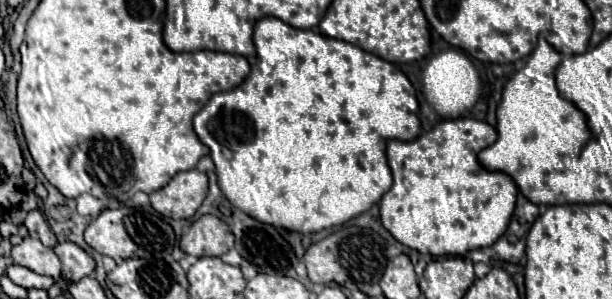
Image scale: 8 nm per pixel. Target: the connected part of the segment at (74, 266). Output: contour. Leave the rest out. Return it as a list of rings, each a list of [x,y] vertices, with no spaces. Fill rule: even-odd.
[[[74,242],[56,244],[54,252],[58,254],[58,258],[62,262],[62,276],[72,282],[80,280],[82,276],[92,274],[96,268],[94,260],[80,246],[74,246]]]

